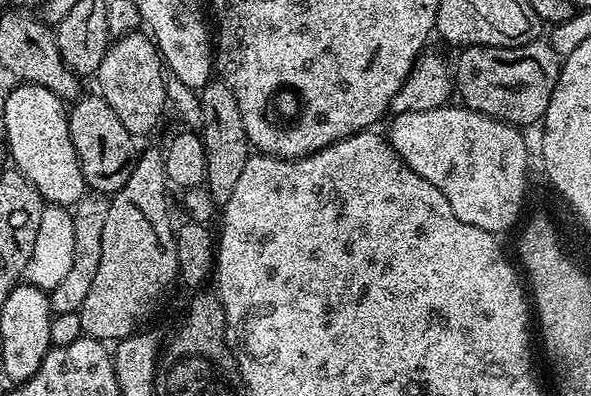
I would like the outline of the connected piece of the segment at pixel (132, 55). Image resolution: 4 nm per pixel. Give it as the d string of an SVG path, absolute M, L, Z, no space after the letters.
M134 31L118 36L110 44L109 50L103 55L103 63L99 63L95 80L99 95L119 115L119 123L127 127L133 136L141 139L161 121L161 112L167 109L165 95L166 66L163 64L157 42L148 32Z

